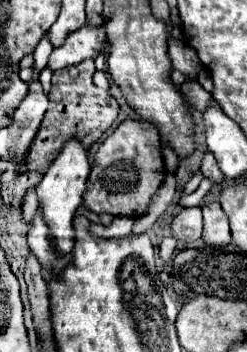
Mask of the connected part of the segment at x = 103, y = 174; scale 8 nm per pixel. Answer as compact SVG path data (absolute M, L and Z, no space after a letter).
M123 121L97 149L83 201L95 213L141 217L165 179L165 163L157 129L143 121Z

